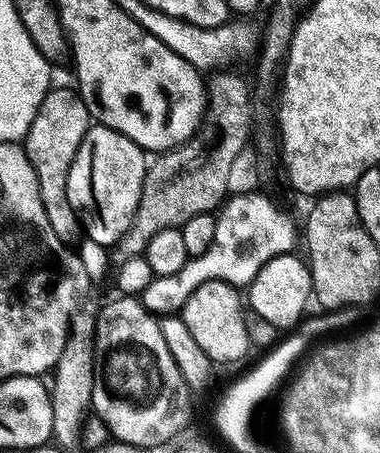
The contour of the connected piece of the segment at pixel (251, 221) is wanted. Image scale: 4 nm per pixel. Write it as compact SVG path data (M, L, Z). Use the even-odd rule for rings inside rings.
M260 190L246 195L233 195L220 208L215 225L215 241L207 253L199 253L187 260L179 273L154 275L151 285L139 296L141 304L152 315L164 317L181 312L187 305L187 297L207 281L223 281L238 289L248 288L267 261L290 254L293 247L293 223Z

